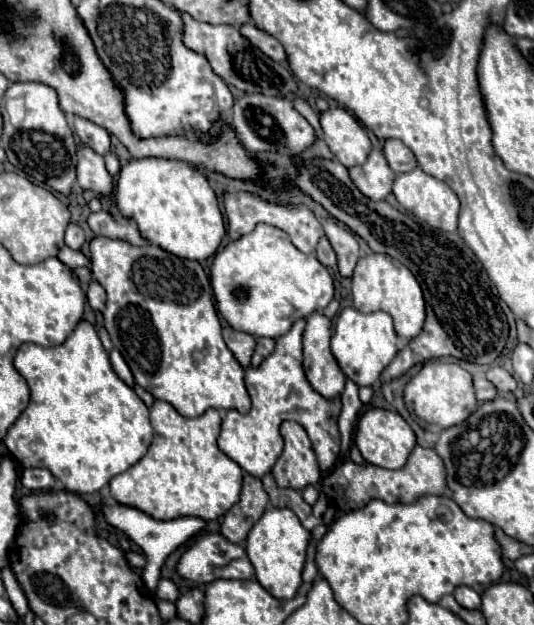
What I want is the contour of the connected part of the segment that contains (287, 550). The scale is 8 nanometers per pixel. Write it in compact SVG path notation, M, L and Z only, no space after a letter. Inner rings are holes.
M269 508L251 528L245 542L245 550L261 586L265 586L265 590L269 590L269 594L273 594L275 598L285 600L293 598L297 588L301 586L301 570L305 564L309 544L311 544L311 532L307 532L301 526L299 518L291 510Z

